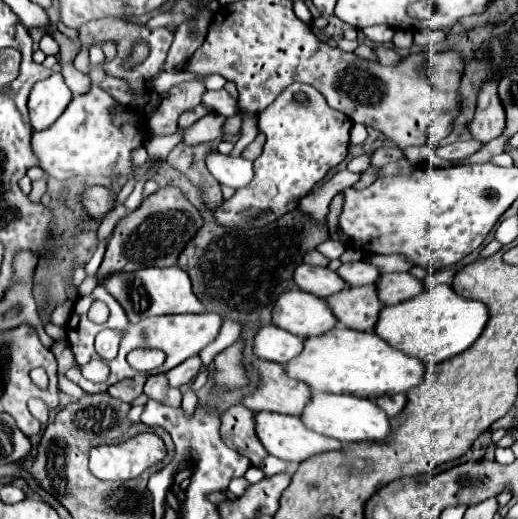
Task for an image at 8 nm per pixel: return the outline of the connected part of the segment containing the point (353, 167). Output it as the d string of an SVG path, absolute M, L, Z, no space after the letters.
M364 154L364 156L352 158L346 168L348 168L350 172L364 172L368 166L370 166L370 154Z

